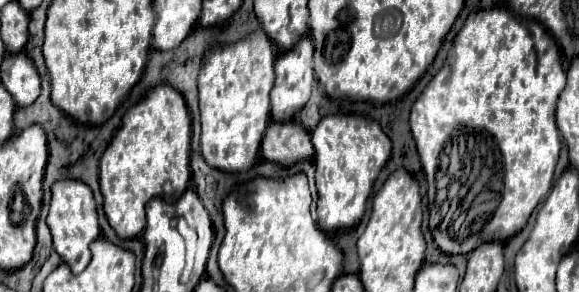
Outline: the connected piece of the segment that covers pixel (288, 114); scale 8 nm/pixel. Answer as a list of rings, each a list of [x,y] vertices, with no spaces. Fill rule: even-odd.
[[[302,36],[288,52],[282,52],[274,64],[276,82],[270,94],[270,112],[274,120],[290,120],[310,98],[312,82],[314,82],[314,68],[312,68],[312,54],[314,44],[308,36]]]

